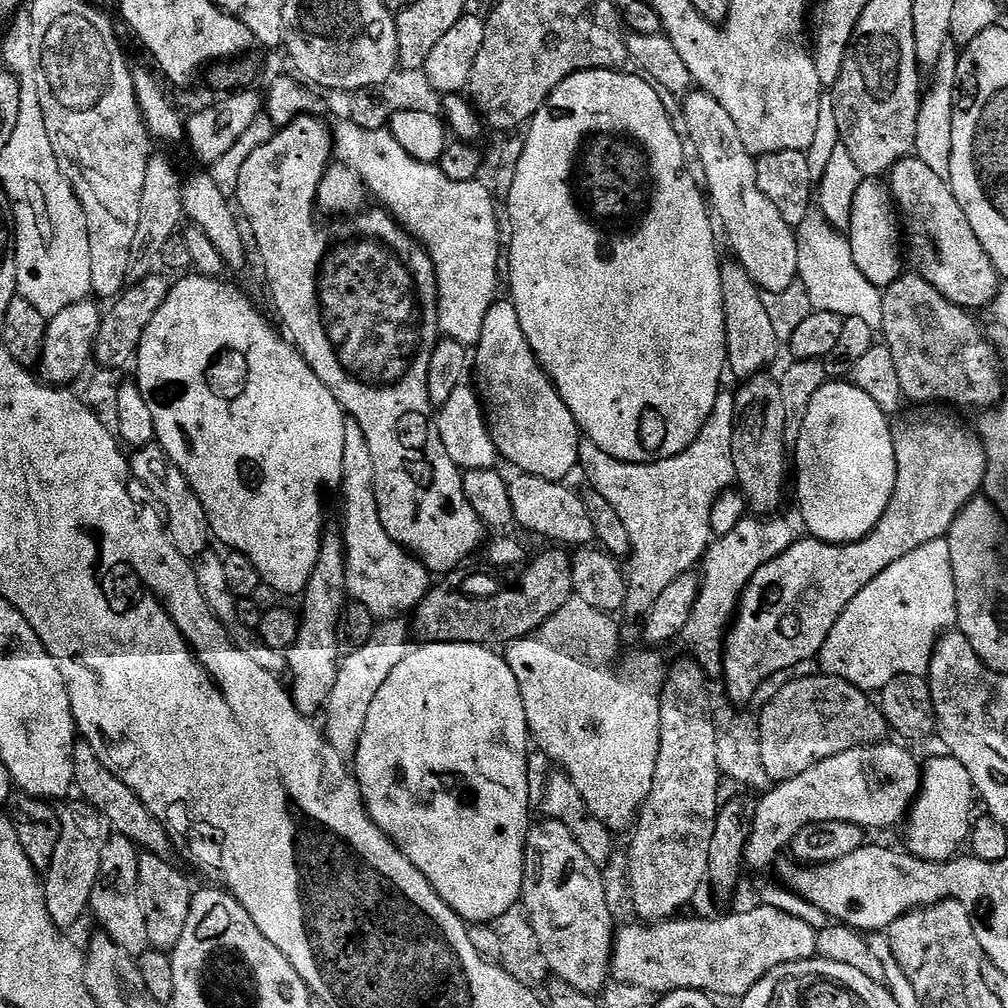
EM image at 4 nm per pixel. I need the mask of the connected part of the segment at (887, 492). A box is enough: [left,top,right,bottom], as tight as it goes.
[794,382,896,544]

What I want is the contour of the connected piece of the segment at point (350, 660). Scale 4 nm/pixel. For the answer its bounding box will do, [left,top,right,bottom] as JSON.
[322,618,410,758]

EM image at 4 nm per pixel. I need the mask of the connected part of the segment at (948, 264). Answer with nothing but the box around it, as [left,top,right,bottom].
[890,154,1002,309]

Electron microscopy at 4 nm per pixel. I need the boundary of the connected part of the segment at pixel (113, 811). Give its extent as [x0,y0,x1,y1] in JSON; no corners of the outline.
[74,742,174,857]

